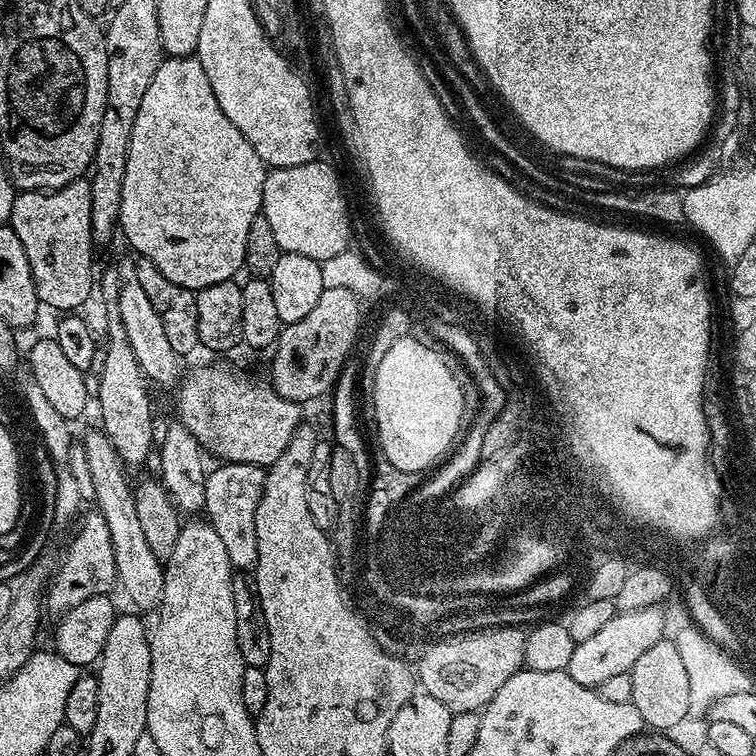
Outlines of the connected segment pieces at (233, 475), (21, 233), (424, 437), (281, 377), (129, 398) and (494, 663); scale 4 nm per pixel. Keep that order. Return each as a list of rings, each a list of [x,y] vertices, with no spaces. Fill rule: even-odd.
[[[220,462],[215,465],[216,469],[211,469],[206,478],[206,498],[204,499],[204,507],[202,509],[203,515],[206,517],[207,523],[211,524],[212,529],[218,533],[218,538],[224,543],[226,549],[226,558],[230,558],[233,569],[239,570],[241,573],[248,574],[253,571],[258,562],[258,536],[254,534],[254,516],[258,514],[258,502],[262,502],[262,490],[264,489],[264,474],[265,469],[258,464],[247,464],[246,462],[234,462],[229,464],[227,462]]]
[[[81,178],[55,190],[45,190],[42,192],[17,191],[12,203],[12,209],[8,215],[8,224],[14,230],[14,234],[18,234],[18,242],[22,242],[22,250],[26,250],[26,262],[30,262],[30,274],[34,278],[34,286],[36,287],[36,293],[41,305],[45,309],[57,308],[57,313],[60,314],[72,314],[80,310],[80,307],[87,302],[92,288],[94,292],[94,276],[92,280],[92,251],[94,251],[94,245],[92,243],[92,227],[90,226],[90,186],[88,185],[88,180]]]
[[[406,337],[400,339],[398,342],[394,342],[394,346],[390,346],[390,350],[386,350],[386,358],[382,358],[382,362],[379,363],[377,377],[374,378],[374,405],[376,413],[376,430],[374,433],[375,439],[380,439],[378,442],[378,448],[385,452],[386,458],[398,467],[400,470],[406,471],[420,471],[427,473],[429,471],[428,467],[443,454],[444,451],[451,449],[453,445],[457,443],[458,437],[461,435],[462,426],[460,428],[460,423],[464,420],[464,392],[460,389],[460,384],[456,381],[457,373],[449,368],[447,372],[444,372],[445,368],[450,366],[447,359],[442,358],[440,352],[435,352],[434,350],[428,350],[423,346],[422,340],[416,340],[415,337]]]
[[[324,292],[322,298],[318,298],[318,306],[306,314],[306,318],[293,324],[285,324],[280,329],[280,337],[274,345],[272,356],[272,380],[270,386],[278,395],[295,404],[303,405],[304,400],[316,400],[319,396],[327,397],[331,393],[337,378],[340,376],[339,364],[352,342],[352,336],[356,328],[356,305],[347,292]]]
[[[109,315],[108,342],[106,350],[102,352],[104,358],[104,373],[100,382],[100,394],[96,404],[100,406],[101,429],[110,438],[115,447],[116,456],[121,463],[129,467],[141,467],[149,454],[153,451],[153,422],[156,419],[152,413],[152,406],[148,396],[148,382],[144,378],[140,364],[134,356],[134,350],[126,337],[126,330],[122,327],[120,316]]]
[[[478,628],[457,636],[433,639],[414,672],[427,695],[454,712],[480,712],[502,690],[502,685],[524,668],[526,632],[522,628]]]

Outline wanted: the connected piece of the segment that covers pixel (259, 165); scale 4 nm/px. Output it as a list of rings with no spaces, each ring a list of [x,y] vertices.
[[[168,56],[162,62],[162,66],[158,66],[158,71],[154,73],[154,79],[150,81],[150,87],[146,89],[146,94],[142,94],[142,107],[138,109],[138,119],[134,122],[134,134],[130,134],[130,154],[126,158],[126,178],[122,178],[119,231],[128,239],[128,245],[132,247],[132,251],[137,257],[154,262],[154,266],[158,266],[158,270],[162,270],[162,274],[166,274],[166,278],[170,278],[170,282],[178,282],[178,286],[199,290],[206,286],[214,286],[214,282],[226,282],[237,275],[236,271],[241,271],[244,268],[246,237],[250,235],[250,225],[254,223],[254,218],[261,215],[262,212],[262,186],[264,185],[265,175],[266,166],[262,162],[262,158],[258,158],[254,146],[250,146],[250,142],[246,142],[242,130],[238,130],[238,126],[234,126],[234,122],[230,122],[230,118],[226,118],[226,114],[222,114],[222,106],[218,106],[218,98],[214,98],[214,90],[210,90],[210,78],[206,78],[206,70],[202,70],[200,61],[192,56]]]

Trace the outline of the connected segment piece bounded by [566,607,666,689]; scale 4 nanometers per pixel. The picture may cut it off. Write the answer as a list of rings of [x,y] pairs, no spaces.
[[[659,607],[617,612],[602,630],[597,630],[586,642],[574,646],[574,654],[570,654],[567,671],[574,682],[587,688],[599,689],[602,682],[608,681],[617,674],[631,672],[634,662],[645,650],[650,650],[660,640],[665,639],[664,616]]]

